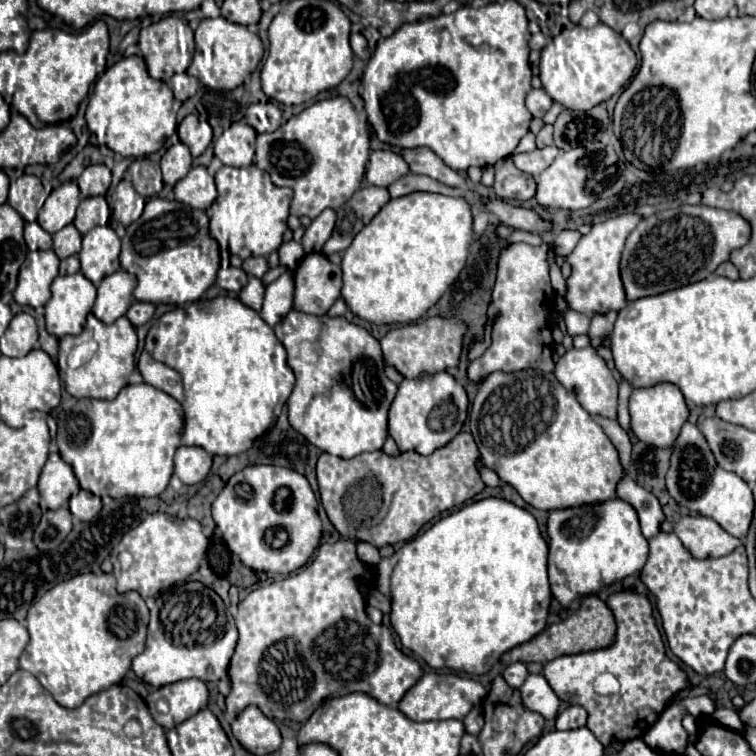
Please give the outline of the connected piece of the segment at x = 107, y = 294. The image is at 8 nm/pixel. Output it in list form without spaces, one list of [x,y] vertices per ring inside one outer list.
[[[118,270],[106,276],[98,286],[98,298],[94,302],[92,314],[104,324],[112,324],[126,314],[132,304],[132,292],[136,288],[136,276],[126,270]]]

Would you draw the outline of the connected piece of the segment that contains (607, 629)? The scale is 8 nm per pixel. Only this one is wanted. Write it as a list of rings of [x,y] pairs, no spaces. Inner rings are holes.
[[[586,596],[574,614],[570,614],[566,620],[560,620],[560,622],[548,626],[544,632],[540,632],[532,640],[504,652],[500,662],[504,666],[508,666],[512,662],[542,662],[544,664],[544,660],[550,662],[564,654],[578,654],[578,652],[606,648],[614,642],[614,634],[616,634],[616,622],[614,622],[610,608],[598,596]]]

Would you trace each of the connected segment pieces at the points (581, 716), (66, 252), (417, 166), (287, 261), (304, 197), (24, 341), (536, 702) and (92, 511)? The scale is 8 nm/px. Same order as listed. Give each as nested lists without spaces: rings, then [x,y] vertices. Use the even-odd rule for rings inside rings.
[[[568,706],[564,712],[558,714],[556,718],[556,728],[558,730],[572,730],[572,728],[582,728],[588,720],[588,712],[582,706]]]
[[[68,224],[54,234],[54,252],[58,258],[68,258],[78,254],[80,244],[82,244],[82,234],[76,230],[74,224]]]
[[[402,148],[400,156],[406,160],[412,174],[430,176],[446,186],[464,184],[464,176],[452,168],[448,168],[430,148]]]
[[[294,240],[282,244],[278,252],[280,252],[280,262],[282,262],[284,266],[288,266],[290,270],[294,270],[296,264],[304,258],[304,248],[302,248],[298,242],[294,242]]]
[[[346,96],[316,102],[304,108],[300,114],[292,116],[276,132],[258,134],[256,138],[256,166],[266,170],[276,186],[292,188],[294,196],[290,202],[290,214],[308,216],[312,220],[324,208],[338,210],[346,200],[350,200],[350,196],[360,188],[368,154],[370,154],[368,130],[362,128],[362,124],[358,122],[358,114]]]
[[[16,314],[12,318],[12,324],[8,326],[6,338],[12,344],[16,344],[20,354],[28,354],[38,342],[38,330],[34,318],[30,314]]]
[[[530,674],[520,686],[522,702],[528,710],[540,712],[546,720],[554,720],[560,708],[560,698],[550,688],[548,680],[542,674]]]
[[[80,490],[78,494],[74,494],[74,496],[70,498],[70,506],[72,506],[70,512],[72,512],[78,520],[84,520],[84,522],[92,520],[92,518],[100,512],[100,508],[102,508],[100,498],[94,496],[94,494],[90,494],[90,492],[86,492],[86,490]]]

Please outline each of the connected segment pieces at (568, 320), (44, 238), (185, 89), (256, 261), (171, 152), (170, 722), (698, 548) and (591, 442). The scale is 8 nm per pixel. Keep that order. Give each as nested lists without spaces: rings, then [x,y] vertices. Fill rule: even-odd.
[[[566,310],[564,314],[564,326],[566,326],[566,334],[570,338],[578,336],[578,334],[588,334],[588,326],[590,326],[590,316],[582,314],[582,312],[576,312],[576,310]]]
[[[26,224],[24,228],[24,238],[28,244],[29,251],[47,250],[52,248],[52,236],[40,228],[40,224]]]
[[[184,72],[184,74],[174,74],[174,76],[168,80],[168,86],[172,88],[174,96],[184,102],[184,100],[188,100],[190,96],[194,96],[194,94],[198,92],[200,80]]]
[[[258,256],[258,258],[248,258],[248,260],[244,260],[242,268],[244,268],[244,272],[248,272],[250,276],[262,278],[262,276],[268,272],[268,260],[262,258],[262,256]]]
[[[182,142],[170,146],[166,150],[166,154],[160,160],[162,166],[162,176],[164,176],[164,184],[174,186],[178,180],[182,180],[188,170],[192,168],[192,154],[188,150],[188,146],[184,146]]]
[[[190,678],[190,680],[180,680],[180,682],[166,684],[166,686],[158,688],[156,692],[148,694],[146,704],[148,704],[150,712],[152,712],[152,718],[160,726],[170,730],[176,724],[180,724],[180,722],[188,720],[190,716],[194,716],[198,710],[206,708],[208,696],[210,696],[210,692],[208,692],[206,682]],[[160,698],[164,698],[168,702],[168,706],[170,706],[170,710],[166,714],[156,710],[156,702]]]
[[[684,516],[674,526],[676,536],[696,558],[716,558],[734,552],[742,540],[728,534],[718,522],[706,516]]]
[[[492,372],[482,382],[474,398],[470,432],[478,444],[484,466],[494,470],[502,482],[510,484],[530,506],[538,510],[596,504],[610,500],[616,494],[616,480],[620,480],[620,458],[614,444],[608,440],[608,436],[604,436],[604,430],[592,420],[592,416],[578,404],[574,392],[566,390],[552,372]]]

